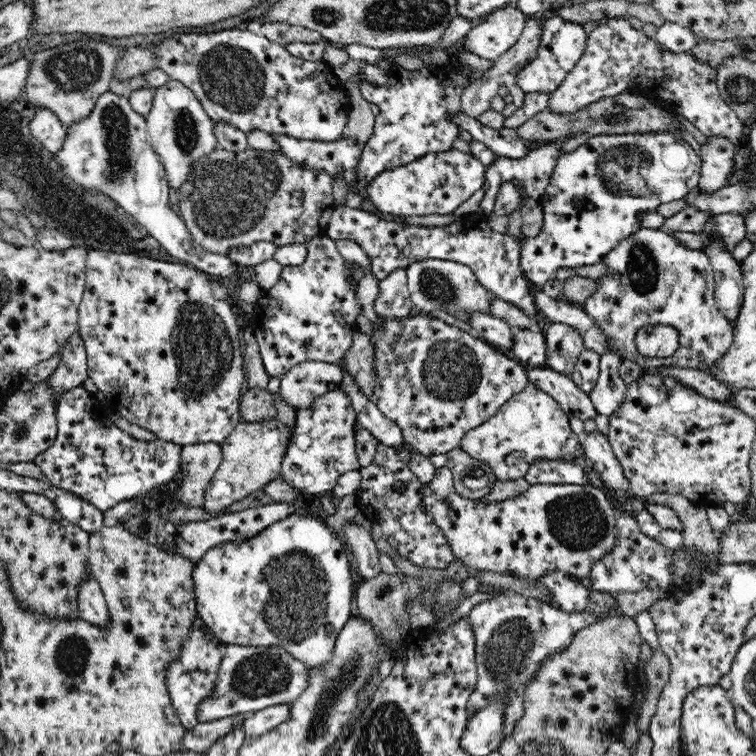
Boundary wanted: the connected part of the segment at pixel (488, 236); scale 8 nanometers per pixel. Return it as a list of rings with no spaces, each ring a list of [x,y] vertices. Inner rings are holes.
[[[338,205],[330,218],[327,236],[334,240],[356,242],[369,258],[371,273],[380,281],[388,278],[394,270],[407,270],[414,262],[450,260],[470,266],[482,286],[492,291],[498,299],[512,303],[530,315],[538,313],[533,295],[528,292],[530,280],[524,276],[520,265],[523,236],[494,232],[487,218],[466,218],[465,222],[457,219],[449,225],[428,227],[383,220],[359,208]]]

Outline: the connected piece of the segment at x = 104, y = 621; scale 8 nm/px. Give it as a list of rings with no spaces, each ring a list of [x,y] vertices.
[[[90,576],[78,590],[81,619],[98,628],[110,628],[111,615],[100,583]]]

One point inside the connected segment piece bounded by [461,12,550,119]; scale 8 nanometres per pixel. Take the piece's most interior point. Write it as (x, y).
(476, 98)

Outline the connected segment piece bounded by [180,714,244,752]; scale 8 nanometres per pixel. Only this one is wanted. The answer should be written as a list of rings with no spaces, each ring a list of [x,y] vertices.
[[[232,716],[231,718],[220,718],[220,720],[212,720],[212,722],[196,723],[194,728],[185,730],[183,737],[180,738],[181,747],[186,751],[202,751],[206,752],[207,748],[223,734],[226,734],[232,725],[238,723],[242,725],[244,716]]]

